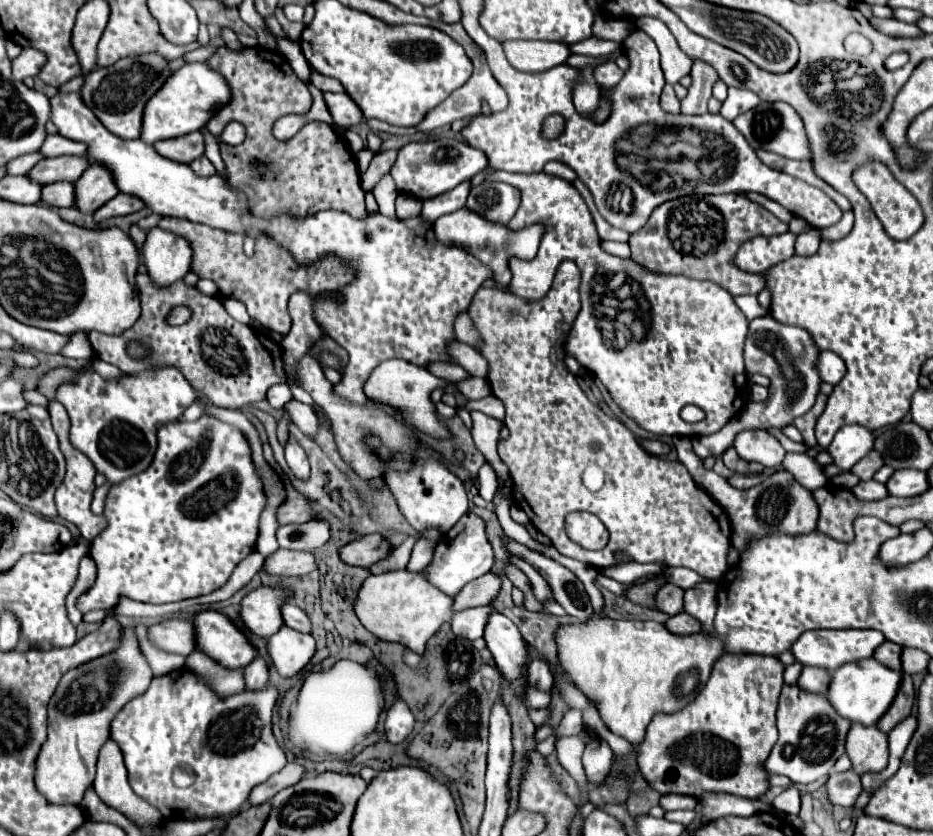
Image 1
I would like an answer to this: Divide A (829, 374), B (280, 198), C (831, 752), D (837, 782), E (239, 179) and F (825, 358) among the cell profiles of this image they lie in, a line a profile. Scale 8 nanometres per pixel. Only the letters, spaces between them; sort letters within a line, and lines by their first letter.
A F
B E
C
D

